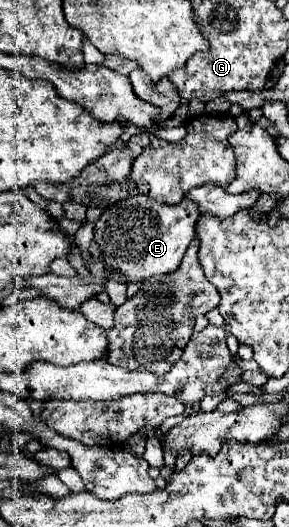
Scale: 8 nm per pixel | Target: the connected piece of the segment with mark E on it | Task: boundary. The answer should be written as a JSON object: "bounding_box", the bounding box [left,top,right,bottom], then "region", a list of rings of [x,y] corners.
{"bounding_box":[94,195,200,283],"region":[[[132,195],[112,207],[108,207],[94,227],[94,243],[98,245],[100,257],[108,267],[124,275],[126,283],[140,283],[156,273],[178,271],[186,247],[194,239],[194,225],[200,211],[184,199],[176,205],[156,203],[146,195]]]}

